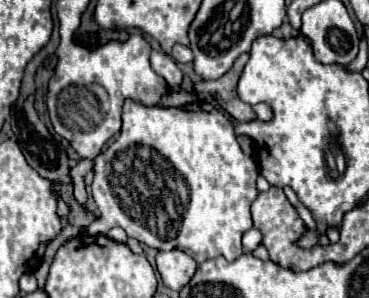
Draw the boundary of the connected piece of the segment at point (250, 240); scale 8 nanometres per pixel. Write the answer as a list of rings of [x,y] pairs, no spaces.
[[[251,229],[251,231],[247,231],[247,233],[243,235],[243,247],[245,247],[245,251],[253,251],[253,249],[257,249],[259,245],[261,245],[261,231]]]

